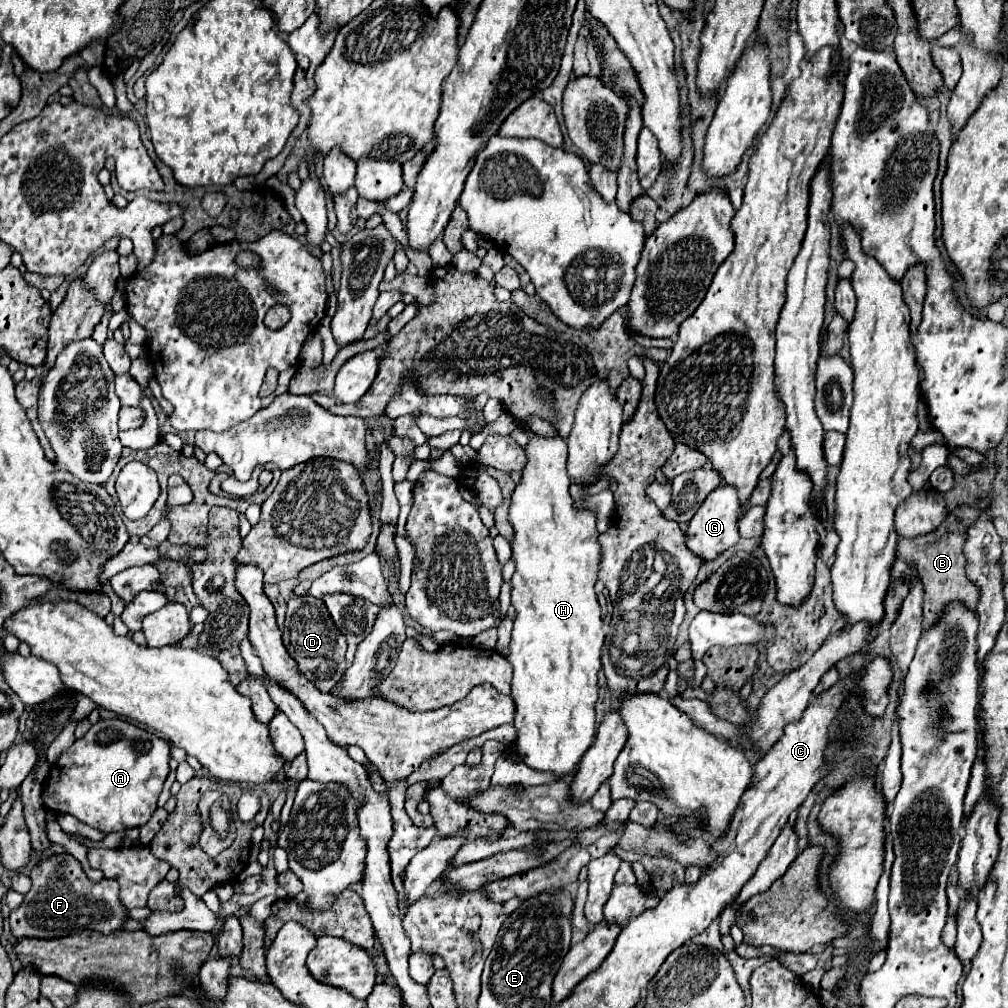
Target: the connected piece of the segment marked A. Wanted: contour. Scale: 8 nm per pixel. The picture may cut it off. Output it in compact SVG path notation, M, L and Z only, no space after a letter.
M119 718L99 720L53 764L43 784L43 804L61 814L73 814L103 834L143 826L157 808L157 798L169 776L169 760L171 744L167 740Z

